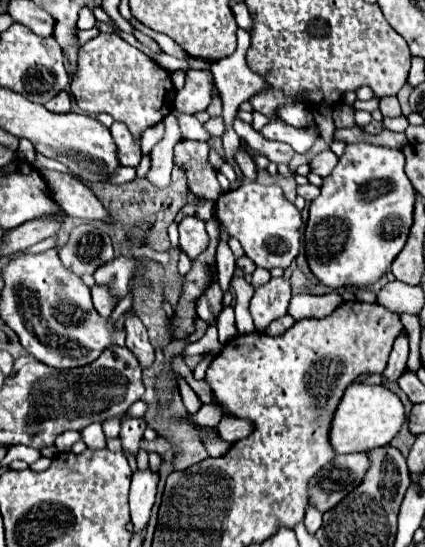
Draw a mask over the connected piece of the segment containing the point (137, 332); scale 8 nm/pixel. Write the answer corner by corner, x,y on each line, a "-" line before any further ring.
130,309
124,313
124,331
126,331
126,347
140,359
142,367
150,367
154,361
154,349
150,345
144,323

